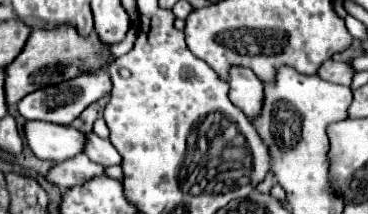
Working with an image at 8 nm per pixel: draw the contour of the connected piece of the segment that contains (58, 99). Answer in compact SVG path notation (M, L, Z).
M99 67L95 71L69 79L67 83L59 83L53 87L43 87L39 91L33 91L33 93L25 95L17 107L25 119L49 121L49 123L57 123L57 125L71 125L81 115L83 109L87 109L91 103L99 101L105 95L111 95L111 79L109 79L107 71L103 67Z

